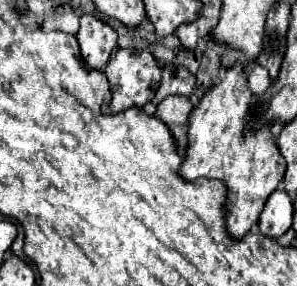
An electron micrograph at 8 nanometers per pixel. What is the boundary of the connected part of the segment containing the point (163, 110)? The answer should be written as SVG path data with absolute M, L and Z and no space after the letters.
M167 96L159 106L155 116L161 118L171 134L175 136L177 150L185 154L187 150L187 128L189 128L189 114L193 110L193 102L187 96Z

